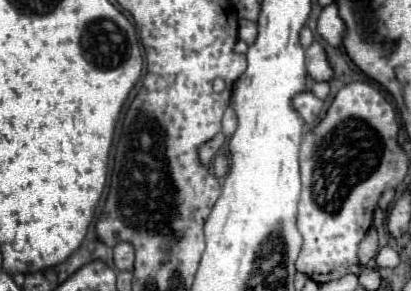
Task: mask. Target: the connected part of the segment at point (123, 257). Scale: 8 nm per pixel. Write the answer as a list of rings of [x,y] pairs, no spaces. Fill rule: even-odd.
[[[126,242],[114,246],[114,264],[118,270],[132,270],[134,266],[134,248]]]

